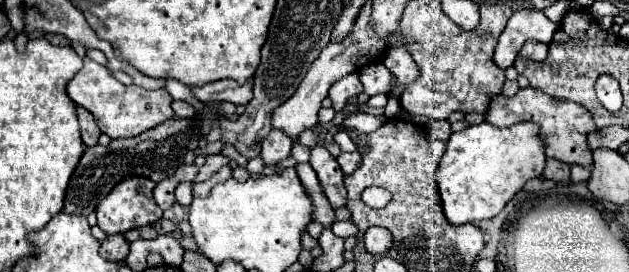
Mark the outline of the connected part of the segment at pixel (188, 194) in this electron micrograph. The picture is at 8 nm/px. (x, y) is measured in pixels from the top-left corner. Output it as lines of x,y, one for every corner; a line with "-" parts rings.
186,181
186,183
180,183
176,187
176,201
182,205
182,207
188,207
190,201
192,201
192,183

